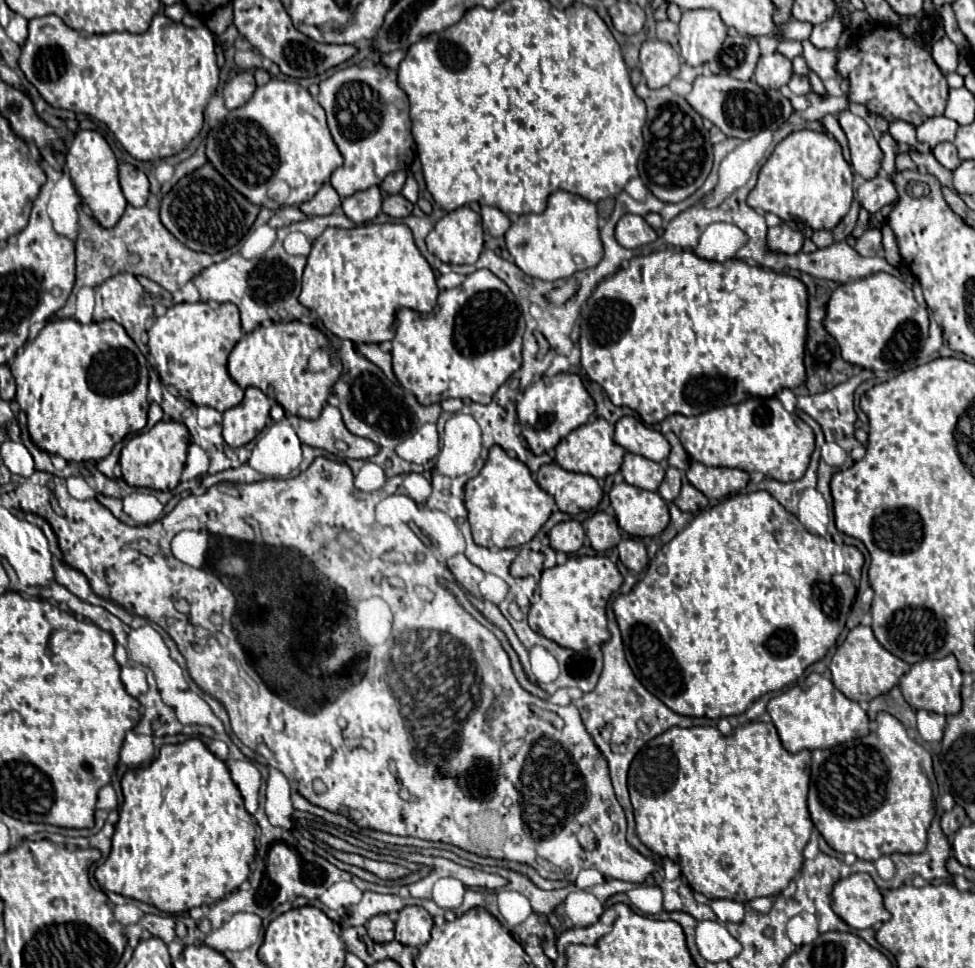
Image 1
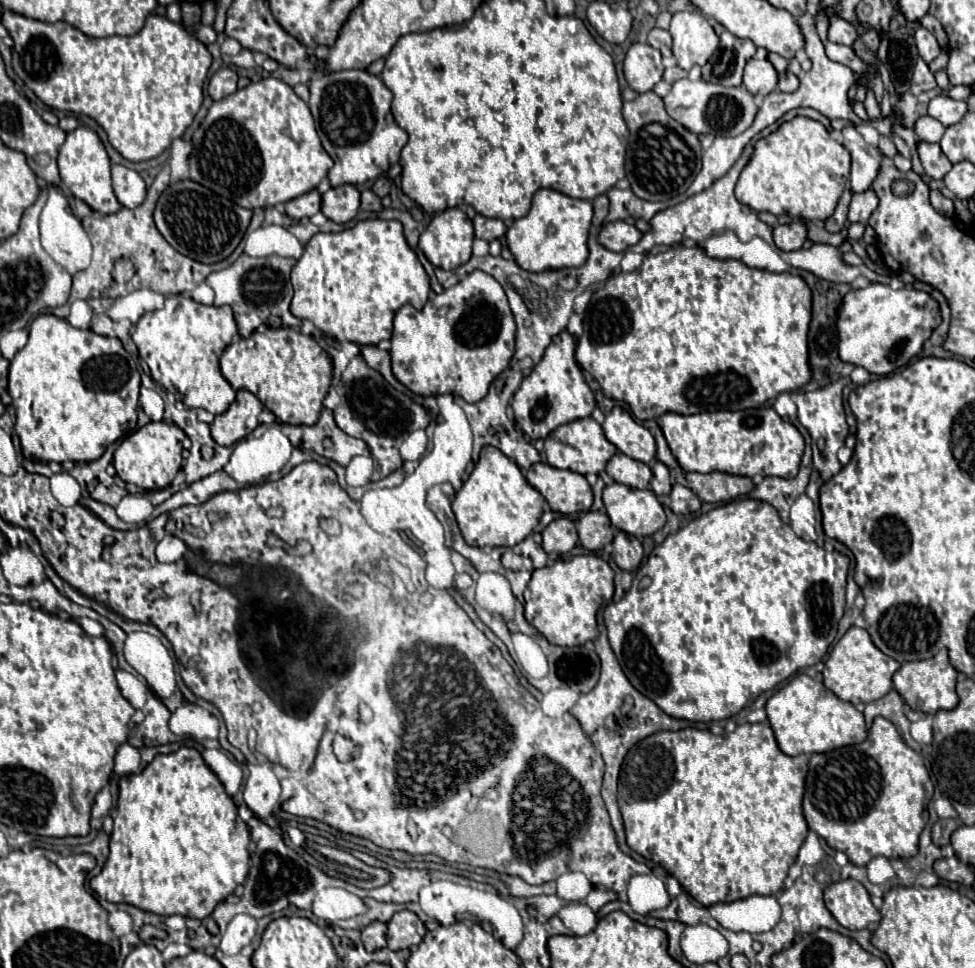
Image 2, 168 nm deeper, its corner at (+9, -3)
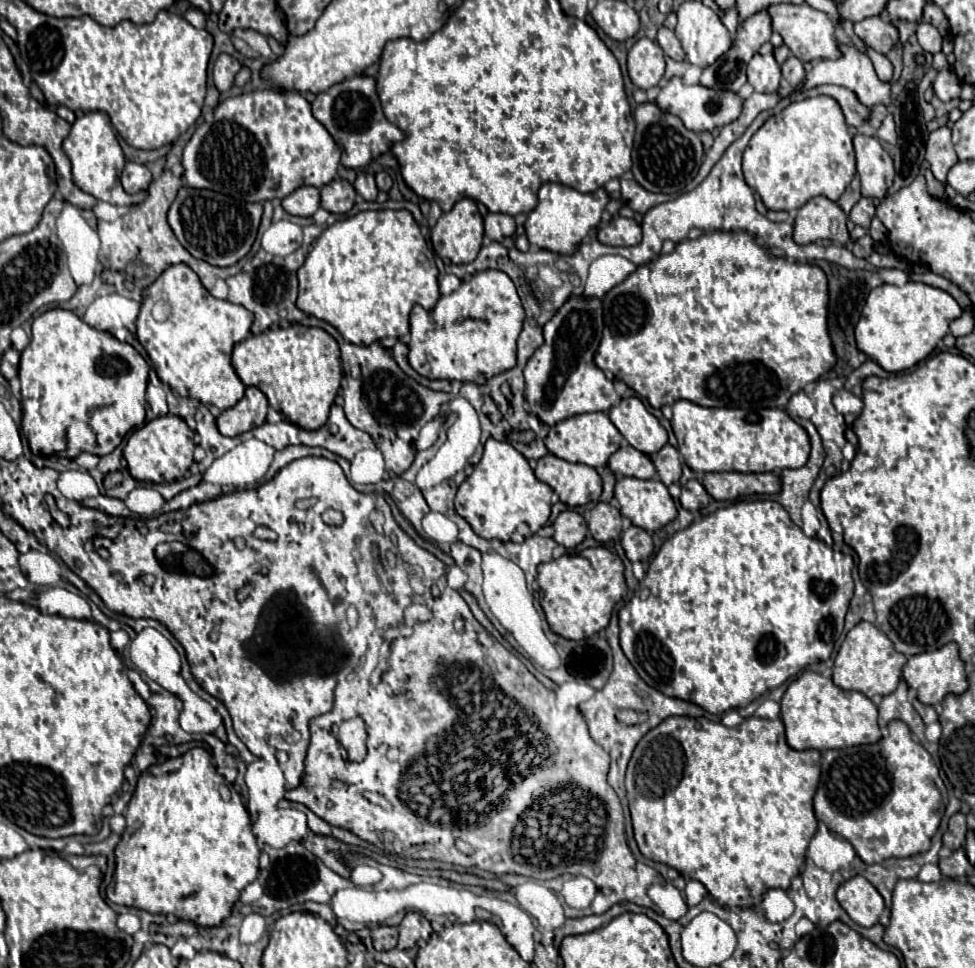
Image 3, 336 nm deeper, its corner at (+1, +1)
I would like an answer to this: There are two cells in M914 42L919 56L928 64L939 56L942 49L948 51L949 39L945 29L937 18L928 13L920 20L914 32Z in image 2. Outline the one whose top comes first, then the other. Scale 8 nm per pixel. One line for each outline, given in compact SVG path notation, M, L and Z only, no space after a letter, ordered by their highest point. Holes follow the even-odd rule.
M927 13L927 15L923 16L923 18L920 20L919 25L925 27L926 30L929 30L929 32L935 36L937 42L939 43L939 47L945 51L948 51L949 39L947 37L945 29L943 26L941 26L937 18L934 18L931 16L931 14Z
M918 25L914 32L914 42L919 56L928 64L932 63L932 60L937 58L942 51L935 36L933 36L929 30L926 30L925 27L920 25Z

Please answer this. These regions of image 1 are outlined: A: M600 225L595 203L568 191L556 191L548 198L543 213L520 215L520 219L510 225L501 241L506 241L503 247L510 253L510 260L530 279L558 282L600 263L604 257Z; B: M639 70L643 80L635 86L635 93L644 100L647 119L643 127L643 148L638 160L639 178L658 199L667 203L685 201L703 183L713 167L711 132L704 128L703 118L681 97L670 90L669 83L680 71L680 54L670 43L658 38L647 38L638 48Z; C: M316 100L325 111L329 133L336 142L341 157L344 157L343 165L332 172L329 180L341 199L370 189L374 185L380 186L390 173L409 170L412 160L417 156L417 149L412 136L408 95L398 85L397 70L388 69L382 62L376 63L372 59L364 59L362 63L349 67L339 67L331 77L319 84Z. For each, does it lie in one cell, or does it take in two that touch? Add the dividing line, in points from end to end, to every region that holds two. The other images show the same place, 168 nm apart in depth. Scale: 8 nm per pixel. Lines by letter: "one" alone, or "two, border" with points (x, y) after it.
A: one
B: two, border (643, 79), (650, 88), (668, 86)
C: one

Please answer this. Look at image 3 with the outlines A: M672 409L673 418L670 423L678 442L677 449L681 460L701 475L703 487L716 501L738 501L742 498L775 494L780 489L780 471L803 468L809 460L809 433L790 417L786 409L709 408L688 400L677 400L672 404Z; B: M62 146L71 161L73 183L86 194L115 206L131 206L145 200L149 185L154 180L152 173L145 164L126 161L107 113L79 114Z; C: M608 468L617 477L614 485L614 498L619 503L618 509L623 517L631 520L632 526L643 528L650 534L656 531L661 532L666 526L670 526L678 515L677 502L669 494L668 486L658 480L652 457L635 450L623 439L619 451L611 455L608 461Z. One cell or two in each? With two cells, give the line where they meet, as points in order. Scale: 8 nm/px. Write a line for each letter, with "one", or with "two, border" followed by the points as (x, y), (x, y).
A: two, border (700, 474), (708, 471), (730, 470), (744, 472), (771, 471), (778, 474)
B: two, border (126, 161), (122, 167), (119, 183), (128, 193), (147, 191)
C: two, border (656, 477), (643, 479), (619, 476), (617, 478)

